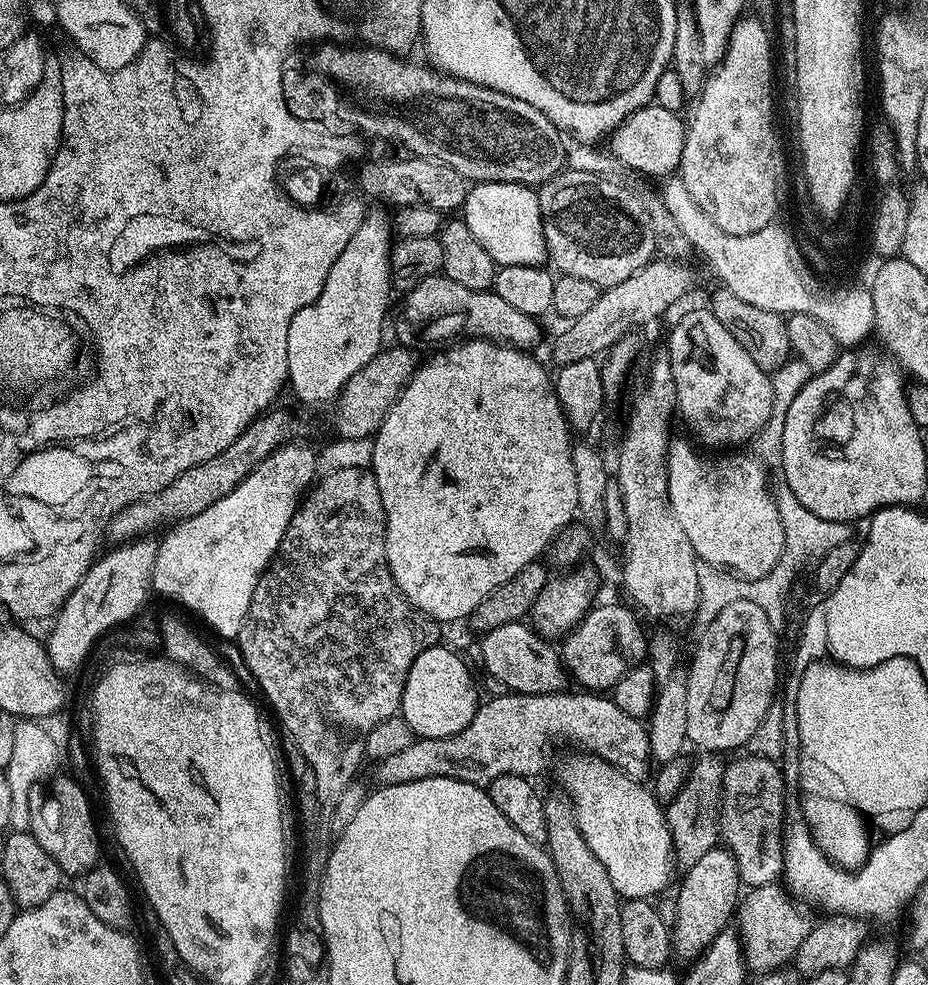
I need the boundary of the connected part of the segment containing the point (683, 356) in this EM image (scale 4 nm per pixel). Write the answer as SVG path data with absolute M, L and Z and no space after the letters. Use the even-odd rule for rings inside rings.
M707 307L688 312L672 328L668 336L668 369L674 374L678 416L708 448L732 448L735 444L755 441L772 413L772 378L760 369L758 362L738 346L734 334L714 318Z

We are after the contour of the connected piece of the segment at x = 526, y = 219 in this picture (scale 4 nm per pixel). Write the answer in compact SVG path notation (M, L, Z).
M506 182L473 183L464 200L462 219L470 226L470 234L486 246L486 254L490 254L496 265L538 268L549 263L540 198L535 187Z

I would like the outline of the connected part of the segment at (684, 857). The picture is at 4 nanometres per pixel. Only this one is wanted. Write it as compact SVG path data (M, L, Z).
M704 754L701 757L700 762L698 760L693 765L692 772L683 781L684 789L677 794L676 801L666 808L670 848L674 853L675 863L677 860L684 870L696 865L718 844L719 825L716 807L725 761L716 754Z

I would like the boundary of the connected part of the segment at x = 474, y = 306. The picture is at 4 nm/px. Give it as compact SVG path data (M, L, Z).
M437 274L426 278L414 286L403 297L404 309L400 312L400 332L413 345L416 344L444 344L440 346L452 346L464 341L491 341L493 344L503 344L512 349L532 350L532 347L540 340L541 321L530 314L521 314L514 306L509 306L503 298L498 298L494 291L478 292L466 290L466 286L454 282L448 276Z

